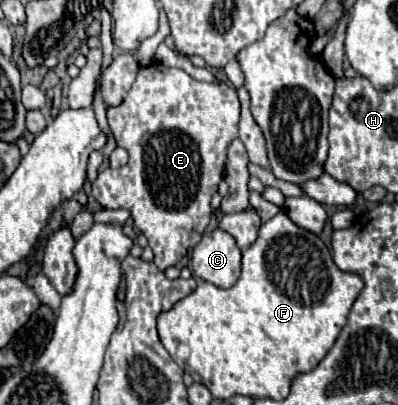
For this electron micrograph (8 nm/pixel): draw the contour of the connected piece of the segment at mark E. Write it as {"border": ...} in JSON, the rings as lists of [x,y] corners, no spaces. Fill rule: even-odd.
{"border":[[[153,63],[139,69],[139,75],[125,101],[119,107],[107,109],[107,119],[117,145],[127,149],[129,161],[125,167],[109,167],[105,171],[99,171],[97,179],[91,183],[91,195],[105,209],[123,207],[131,211],[137,229],[147,237],[149,247],[153,249],[153,263],[161,271],[165,271],[167,267],[177,265],[189,253],[189,249],[201,241],[201,235],[211,221],[213,211],[209,207],[209,201],[217,191],[219,181],[223,179],[227,147],[237,137],[237,89],[223,79],[205,83],[189,77],[183,69]]]}

